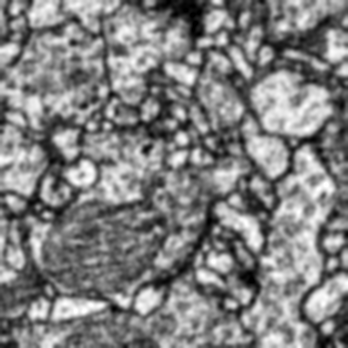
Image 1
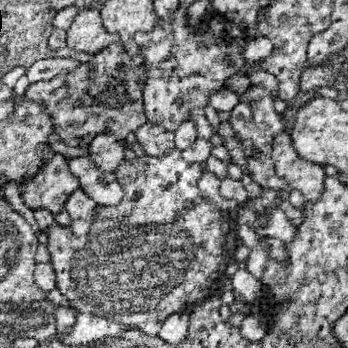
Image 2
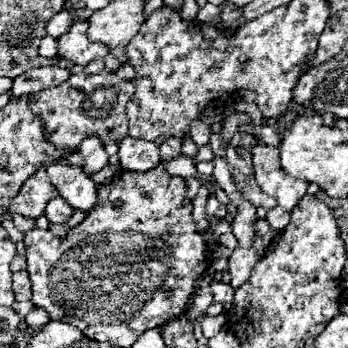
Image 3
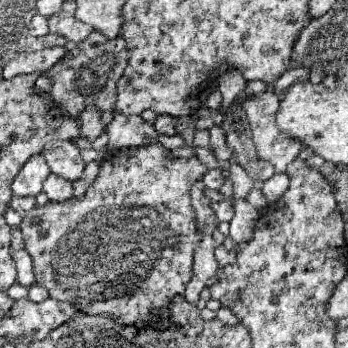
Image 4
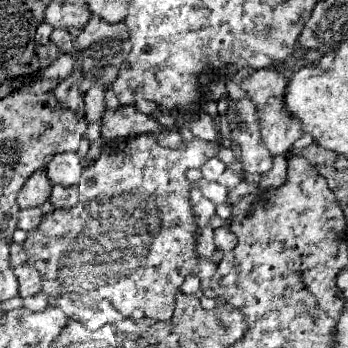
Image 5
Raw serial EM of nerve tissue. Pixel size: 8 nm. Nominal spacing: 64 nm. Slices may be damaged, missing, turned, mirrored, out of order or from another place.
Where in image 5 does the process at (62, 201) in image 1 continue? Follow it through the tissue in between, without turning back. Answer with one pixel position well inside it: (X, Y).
(62, 197)

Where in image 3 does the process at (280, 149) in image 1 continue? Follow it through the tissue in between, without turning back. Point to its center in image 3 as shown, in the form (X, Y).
(269, 174)

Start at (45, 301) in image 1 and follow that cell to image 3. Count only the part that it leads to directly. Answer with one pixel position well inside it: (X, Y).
(36, 318)

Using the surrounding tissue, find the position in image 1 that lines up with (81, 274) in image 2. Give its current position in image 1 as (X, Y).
(53, 254)

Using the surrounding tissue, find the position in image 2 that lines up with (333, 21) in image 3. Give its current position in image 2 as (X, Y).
(347, 2)

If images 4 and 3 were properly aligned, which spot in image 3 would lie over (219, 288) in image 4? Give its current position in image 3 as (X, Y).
(217, 318)

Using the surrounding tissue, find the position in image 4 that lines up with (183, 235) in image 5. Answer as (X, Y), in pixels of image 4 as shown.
(185, 247)

